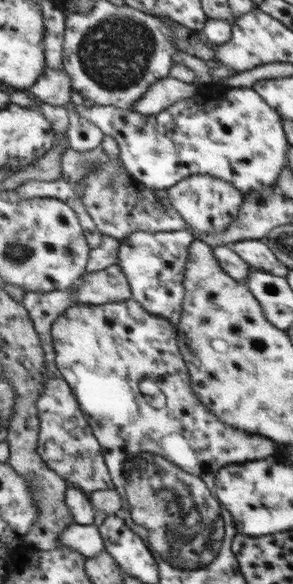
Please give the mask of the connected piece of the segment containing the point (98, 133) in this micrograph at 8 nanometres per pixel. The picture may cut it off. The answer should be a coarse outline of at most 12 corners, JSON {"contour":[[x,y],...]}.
{"contour":[[76,104],[66,132],[70,148],[82,152],[102,145],[105,133],[80,117]]}

